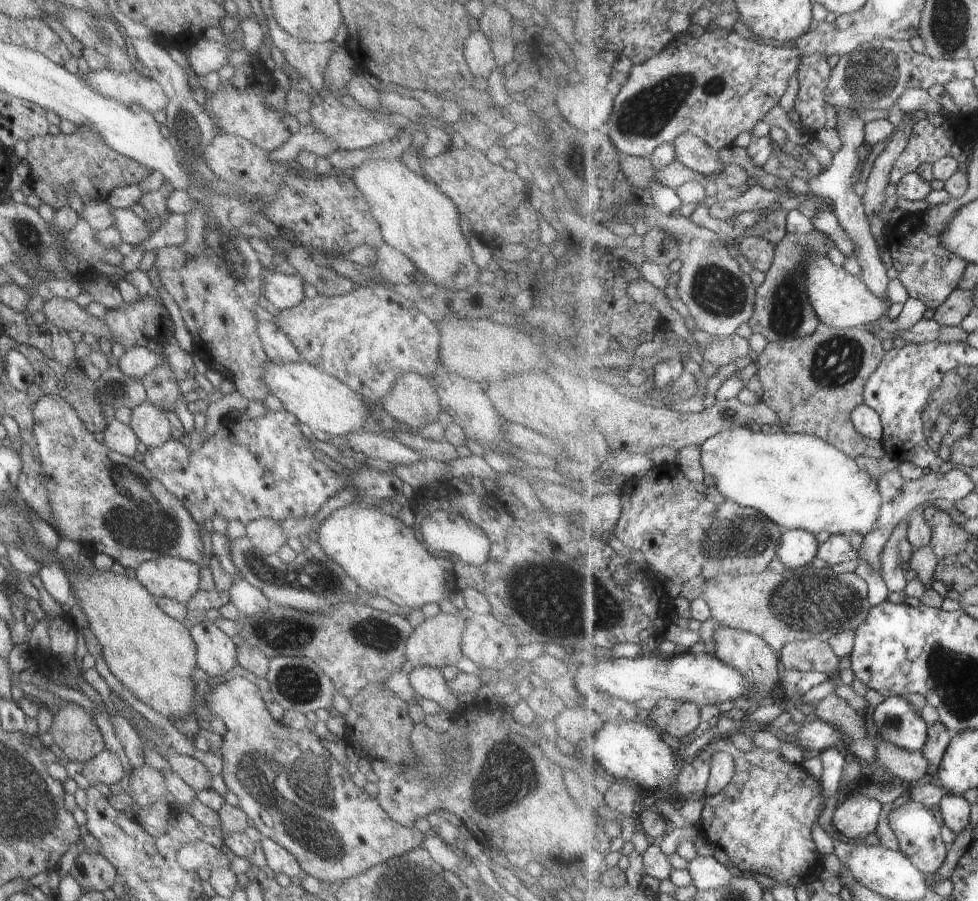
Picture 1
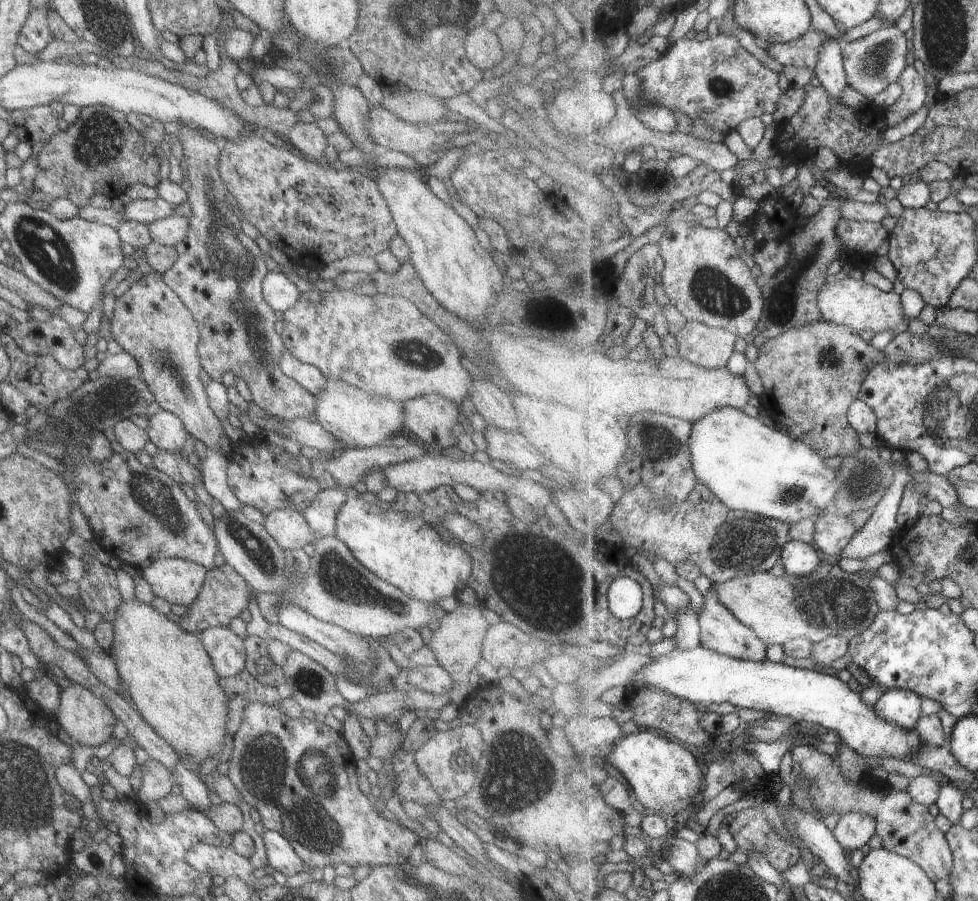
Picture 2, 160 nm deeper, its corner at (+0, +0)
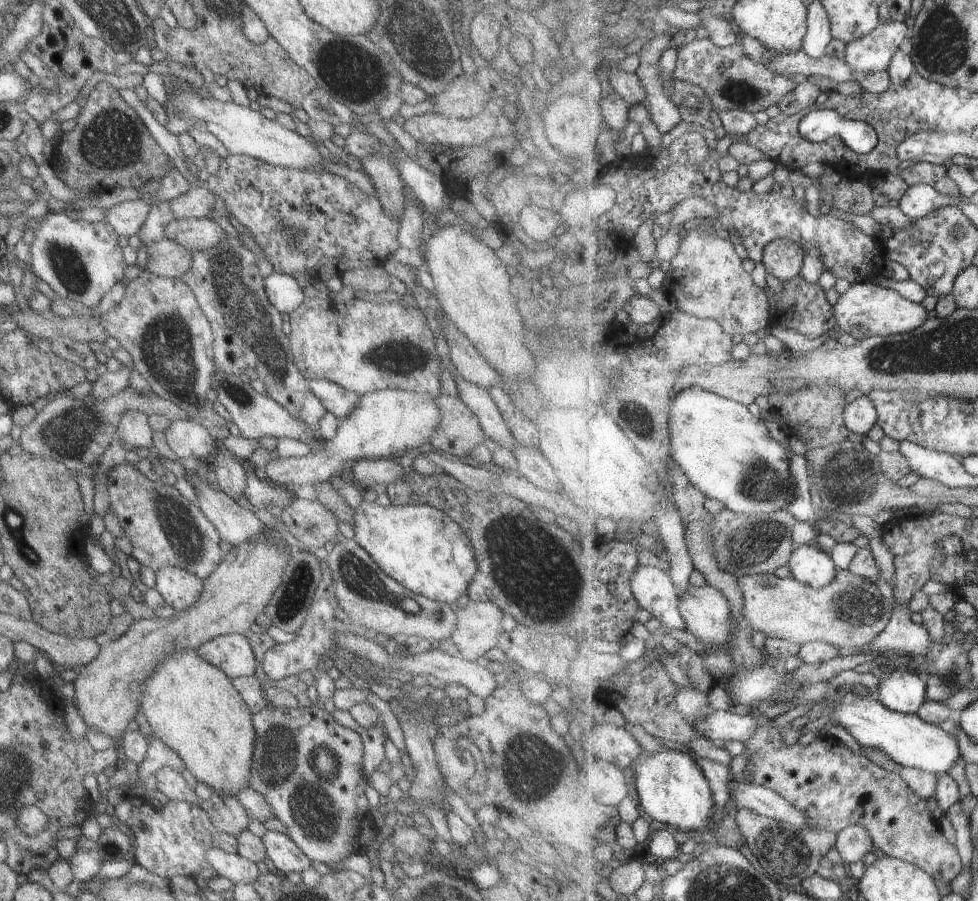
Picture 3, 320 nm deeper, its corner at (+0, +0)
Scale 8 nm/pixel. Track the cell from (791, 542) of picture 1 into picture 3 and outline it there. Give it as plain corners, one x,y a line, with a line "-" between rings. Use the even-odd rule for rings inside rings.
808,544
798,545
792,554
789,568
797,580
813,585
816,589
829,586
839,572
829,551

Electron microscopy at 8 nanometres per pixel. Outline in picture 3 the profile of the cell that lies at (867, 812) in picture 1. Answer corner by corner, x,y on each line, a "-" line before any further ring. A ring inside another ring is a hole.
849,825
838,832
836,850
847,864
863,860
875,848
871,833
861,825

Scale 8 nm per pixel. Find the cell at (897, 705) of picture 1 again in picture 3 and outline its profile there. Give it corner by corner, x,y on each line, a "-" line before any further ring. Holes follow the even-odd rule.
887,669
878,672
877,697
894,711
914,715
927,698
926,678
909,669

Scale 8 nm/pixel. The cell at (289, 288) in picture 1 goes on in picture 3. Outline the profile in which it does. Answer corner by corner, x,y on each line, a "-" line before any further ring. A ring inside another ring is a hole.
272,272
263,277
263,290
273,308
281,314
295,310
305,298
293,276
283,273

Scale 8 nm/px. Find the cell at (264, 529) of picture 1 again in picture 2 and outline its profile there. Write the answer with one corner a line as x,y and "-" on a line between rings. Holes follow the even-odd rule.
292,508
275,509
265,515
263,528
283,550
301,549
315,540
300,512

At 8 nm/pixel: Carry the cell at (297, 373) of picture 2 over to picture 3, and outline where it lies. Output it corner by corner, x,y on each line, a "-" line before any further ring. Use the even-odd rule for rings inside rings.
307,379
309,390
321,401
323,408
337,419
347,416
360,397
354,392
345,390
337,383
323,379

